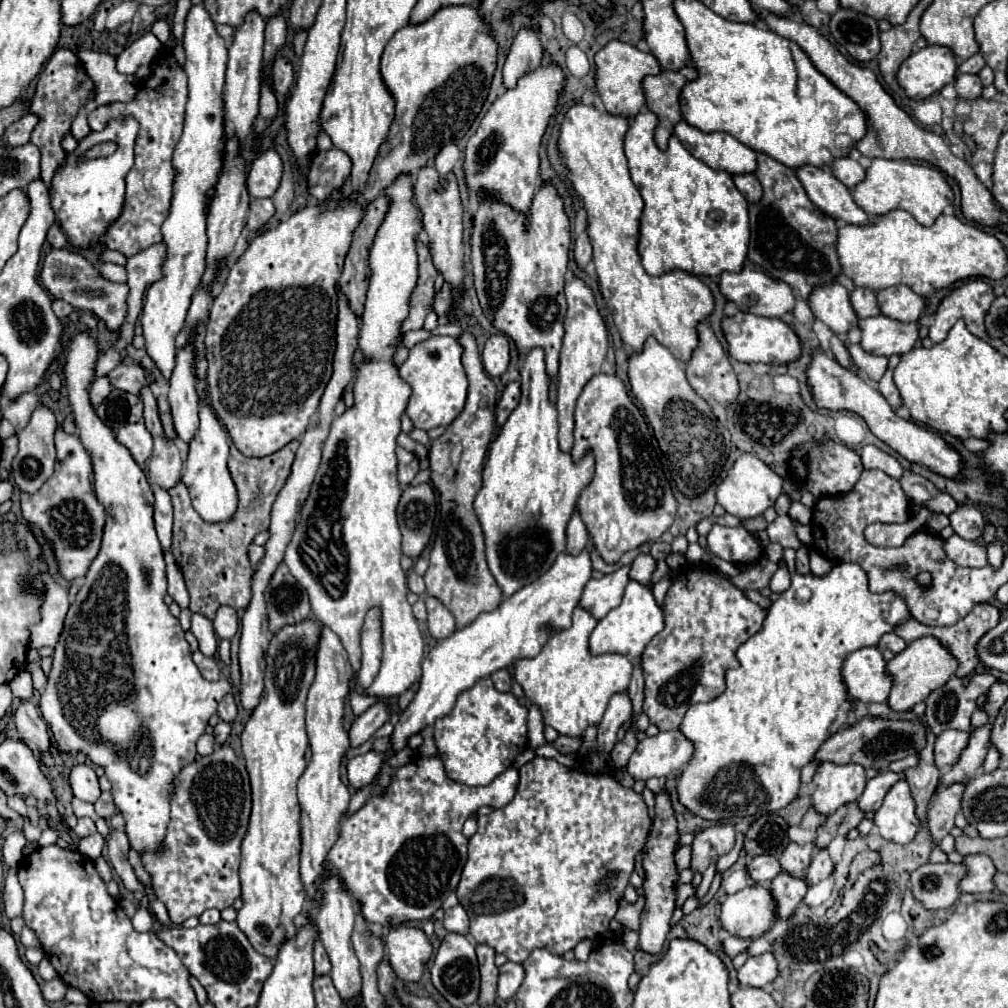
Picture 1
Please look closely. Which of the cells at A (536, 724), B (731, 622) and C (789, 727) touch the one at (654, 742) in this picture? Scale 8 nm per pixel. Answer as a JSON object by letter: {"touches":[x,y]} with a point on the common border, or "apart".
{"A":"apart","B":{"touches":[669,730]},"C":{"touches":[691,742]}}

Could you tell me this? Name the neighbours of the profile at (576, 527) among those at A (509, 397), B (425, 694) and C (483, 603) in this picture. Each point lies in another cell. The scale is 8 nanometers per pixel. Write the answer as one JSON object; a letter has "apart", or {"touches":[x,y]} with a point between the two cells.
{"A":"apart","B":{"touches":[577,553]},"C":"apart"}

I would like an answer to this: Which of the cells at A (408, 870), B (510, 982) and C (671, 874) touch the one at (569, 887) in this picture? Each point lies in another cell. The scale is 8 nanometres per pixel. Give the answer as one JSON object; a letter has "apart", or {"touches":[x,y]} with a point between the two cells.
{"A":{"touches":[463,865]},"B":{"touches":[515,962]},"C":{"touches":[648,835]}}

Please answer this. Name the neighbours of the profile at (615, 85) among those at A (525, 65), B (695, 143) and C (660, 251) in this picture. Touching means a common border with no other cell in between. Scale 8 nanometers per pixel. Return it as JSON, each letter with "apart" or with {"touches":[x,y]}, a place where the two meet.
{"A":"apart","B":"apart","C":{"touches":[637,114]}}

